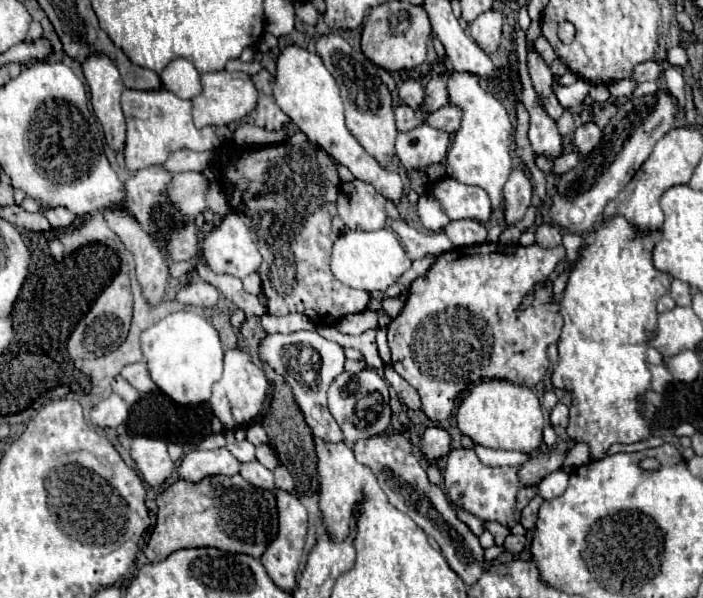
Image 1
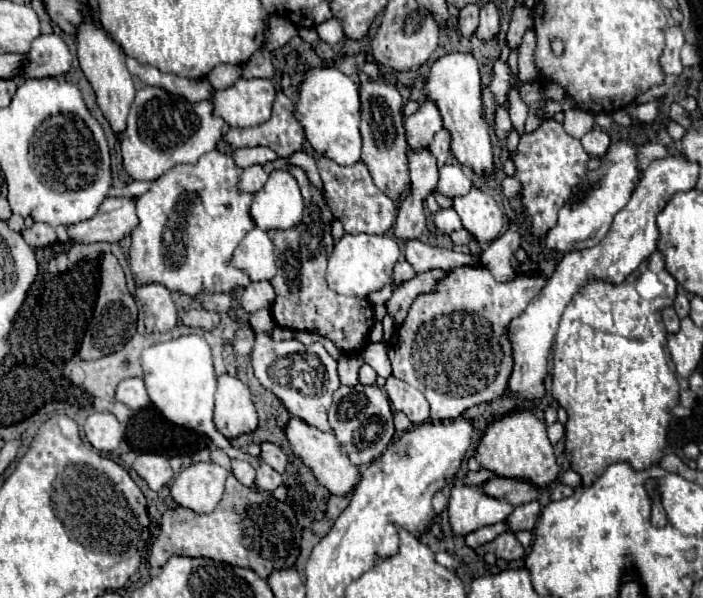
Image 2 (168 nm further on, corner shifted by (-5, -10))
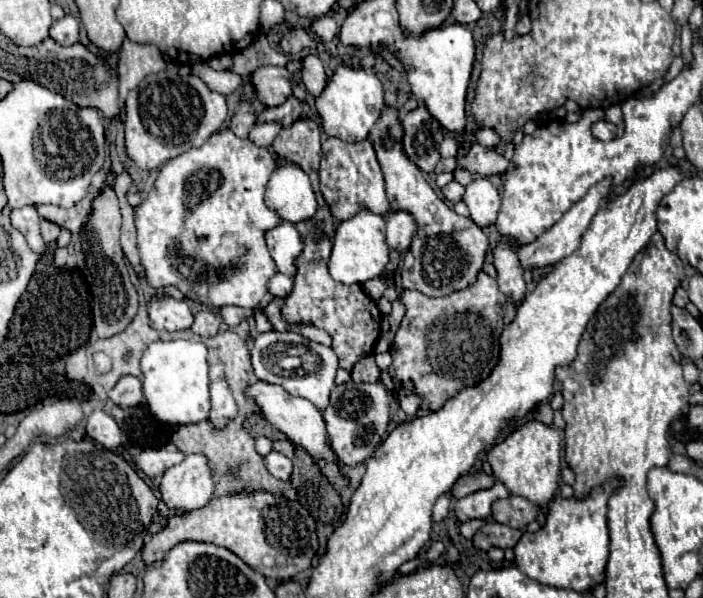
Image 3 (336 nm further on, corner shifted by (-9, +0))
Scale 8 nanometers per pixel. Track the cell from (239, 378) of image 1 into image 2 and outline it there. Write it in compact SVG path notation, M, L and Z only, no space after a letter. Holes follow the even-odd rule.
M222 374L218 378L214 426L226 438L250 434L258 426L258 412L252 392L238 376Z

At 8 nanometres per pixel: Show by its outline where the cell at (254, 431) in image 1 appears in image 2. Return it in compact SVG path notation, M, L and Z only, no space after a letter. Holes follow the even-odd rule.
M262 442L260 444L260 460L266 462L268 466L272 466L276 472L284 472L284 466L286 466L286 454L282 452L280 446L276 444L270 444L270 442Z

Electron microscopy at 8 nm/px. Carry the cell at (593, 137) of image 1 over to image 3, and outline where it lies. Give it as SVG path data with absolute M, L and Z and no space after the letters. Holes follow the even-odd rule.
M600 120L600 122L592 124L592 134L598 140L612 140L612 138L616 138L616 126L606 120Z

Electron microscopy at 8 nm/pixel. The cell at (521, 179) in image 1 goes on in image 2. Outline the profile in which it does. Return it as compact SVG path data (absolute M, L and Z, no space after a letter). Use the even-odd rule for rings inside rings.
M512 220L510 228L500 238L490 242L490 246L482 252L480 260L496 276L496 280L504 282L514 276L518 268L518 260L514 258L514 252L520 248L520 244L522 244L522 230L520 224Z

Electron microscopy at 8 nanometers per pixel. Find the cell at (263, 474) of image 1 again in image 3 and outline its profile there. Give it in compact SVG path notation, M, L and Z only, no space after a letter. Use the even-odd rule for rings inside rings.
M270 452L266 458L264 458L264 464L268 468L268 472L274 476L274 478L280 478L280 480L288 480L290 474L292 474L292 460L286 458L284 454L280 452Z

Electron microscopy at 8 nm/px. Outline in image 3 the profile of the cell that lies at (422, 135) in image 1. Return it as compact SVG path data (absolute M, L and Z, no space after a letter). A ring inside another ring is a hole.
M394 212L386 220L386 240L388 246L396 252L406 252L412 242L412 234L416 230L416 224L410 214L406 212Z

